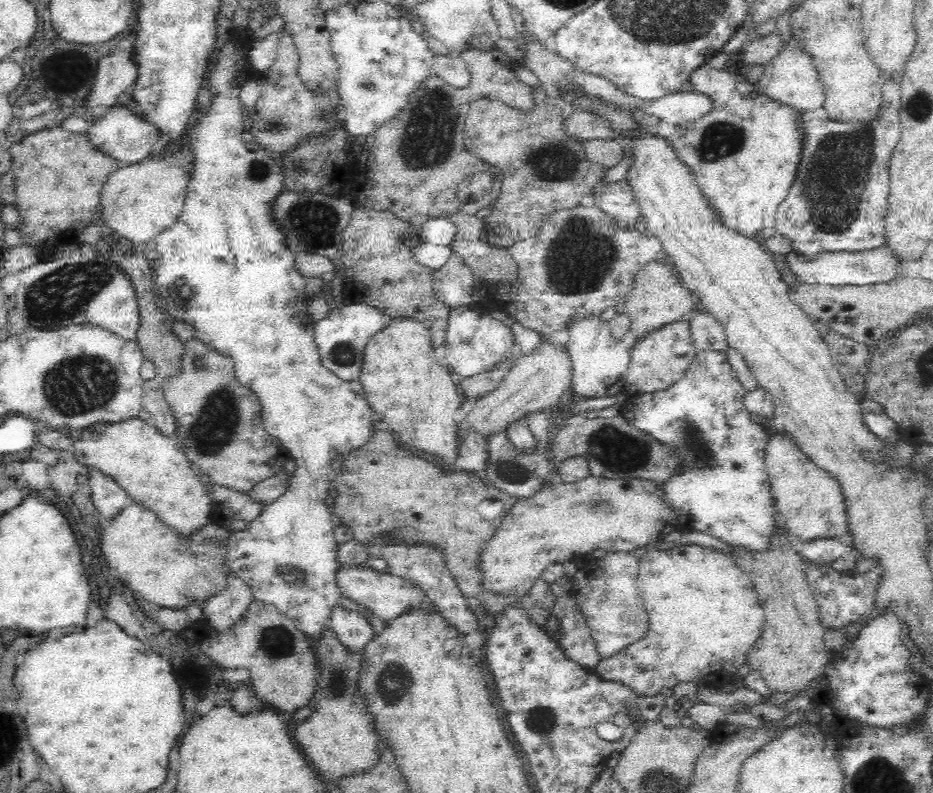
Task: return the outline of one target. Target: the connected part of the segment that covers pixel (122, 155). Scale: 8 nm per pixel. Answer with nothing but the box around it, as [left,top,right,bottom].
[87,108,161,165]

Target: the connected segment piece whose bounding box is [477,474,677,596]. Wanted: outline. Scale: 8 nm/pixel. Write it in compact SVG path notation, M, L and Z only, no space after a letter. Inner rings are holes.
M592 474L575 483L556 483L546 480L531 497L517 497L517 501L512 505L512 508L508 509L508 514L502 518L500 526L496 527L494 536L482 547L477 560L477 569L480 570L481 574L481 588L485 592L496 596L530 596L532 588L541 579L547 566L562 563L564 560L568 560L568 558L573 559L581 554L590 553L597 548L602 548L602 550L607 550L610 553L632 552L632 550L642 548L642 546L650 547L657 539L664 538L672 531L672 528L676 524L676 518L675 512L661 502L657 485L650 480L640 480L638 478L610 479L604 478L603 476L594 477Z

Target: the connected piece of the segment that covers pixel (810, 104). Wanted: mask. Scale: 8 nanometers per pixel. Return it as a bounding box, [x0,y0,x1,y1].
[754,37,825,114]

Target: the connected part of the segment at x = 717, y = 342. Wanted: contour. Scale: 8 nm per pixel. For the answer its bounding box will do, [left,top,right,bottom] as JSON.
[687,312,728,352]

